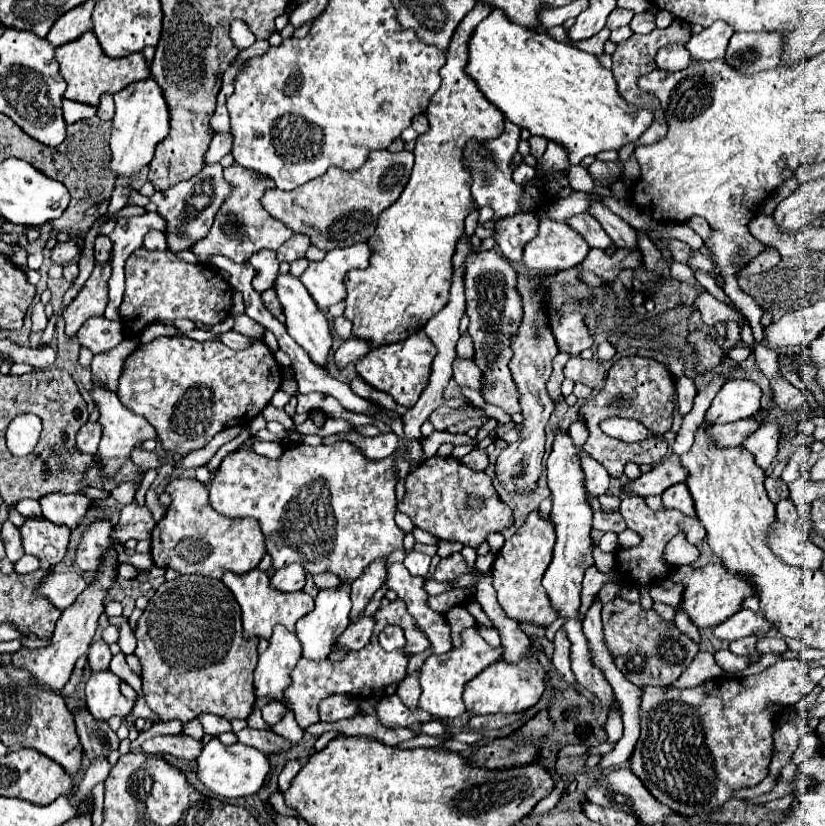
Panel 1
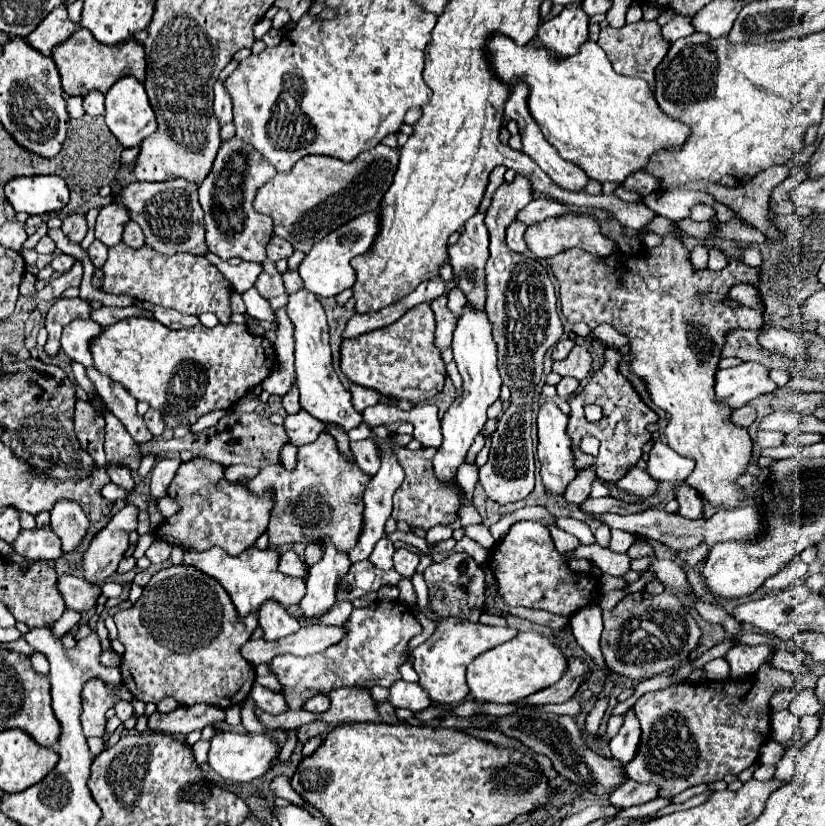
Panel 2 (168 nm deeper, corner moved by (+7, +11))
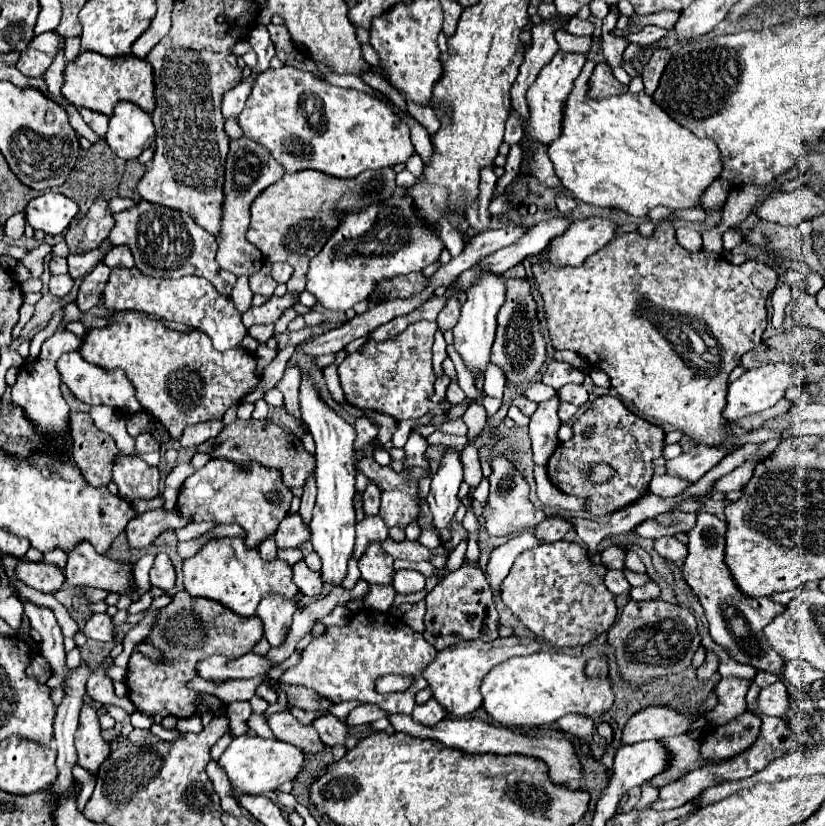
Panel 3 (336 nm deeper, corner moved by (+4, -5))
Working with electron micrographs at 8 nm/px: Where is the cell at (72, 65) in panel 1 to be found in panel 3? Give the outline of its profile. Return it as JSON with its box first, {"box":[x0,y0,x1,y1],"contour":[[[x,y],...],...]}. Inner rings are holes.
{"box":[62,52,154,116],"contour":[[[82,52],[74,62],[66,66],[64,74],[66,82],[62,86],[64,98],[76,108],[90,108],[94,112],[102,112],[112,116],[112,110],[118,102],[128,100],[138,104],[144,112],[152,112],[154,98],[154,70],[146,60],[128,56],[128,58],[106,58],[94,52]]]}

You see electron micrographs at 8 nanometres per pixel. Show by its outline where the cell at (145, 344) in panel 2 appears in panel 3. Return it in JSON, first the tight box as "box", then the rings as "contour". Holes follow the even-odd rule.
{"box":[78,310,258,440],"contour":[[[130,310],[110,314],[108,322],[112,322],[112,324],[104,326],[104,328],[90,328],[82,338],[82,346],[78,352],[90,364],[104,366],[108,370],[122,368],[128,374],[128,378],[132,380],[132,384],[136,388],[136,398],[140,400],[140,404],[154,418],[160,420],[160,424],[170,432],[170,436],[174,440],[178,440],[182,436],[182,430],[186,426],[222,418],[232,402],[240,402],[246,396],[246,392],[258,384],[258,378],[254,376],[256,360],[252,354],[242,352],[240,348],[218,352],[212,346],[210,336],[206,336],[200,330],[192,330],[192,332],[168,330],[162,322],[152,320],[146,314],[130,312]]]}

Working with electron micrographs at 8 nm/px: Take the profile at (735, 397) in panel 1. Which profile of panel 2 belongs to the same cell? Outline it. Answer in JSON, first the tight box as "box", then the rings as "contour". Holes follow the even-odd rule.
{"box":[715,362,777,408],"contour":[[[743,362],[735,368],[719,368],[715,372],[715,400],[721,406],[739,408],[753,398],[773,392],[777,384],[769,380],[767,368],[759,362]]]}

